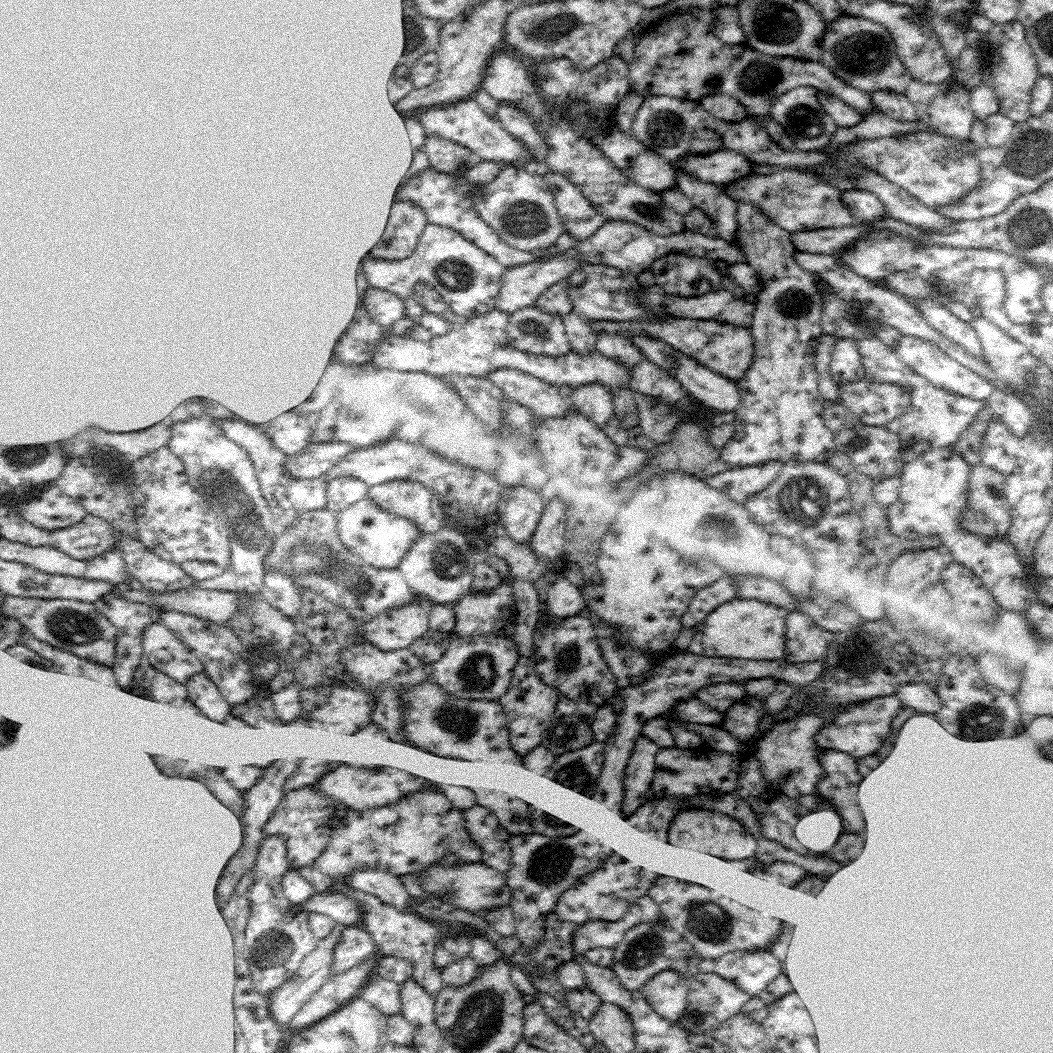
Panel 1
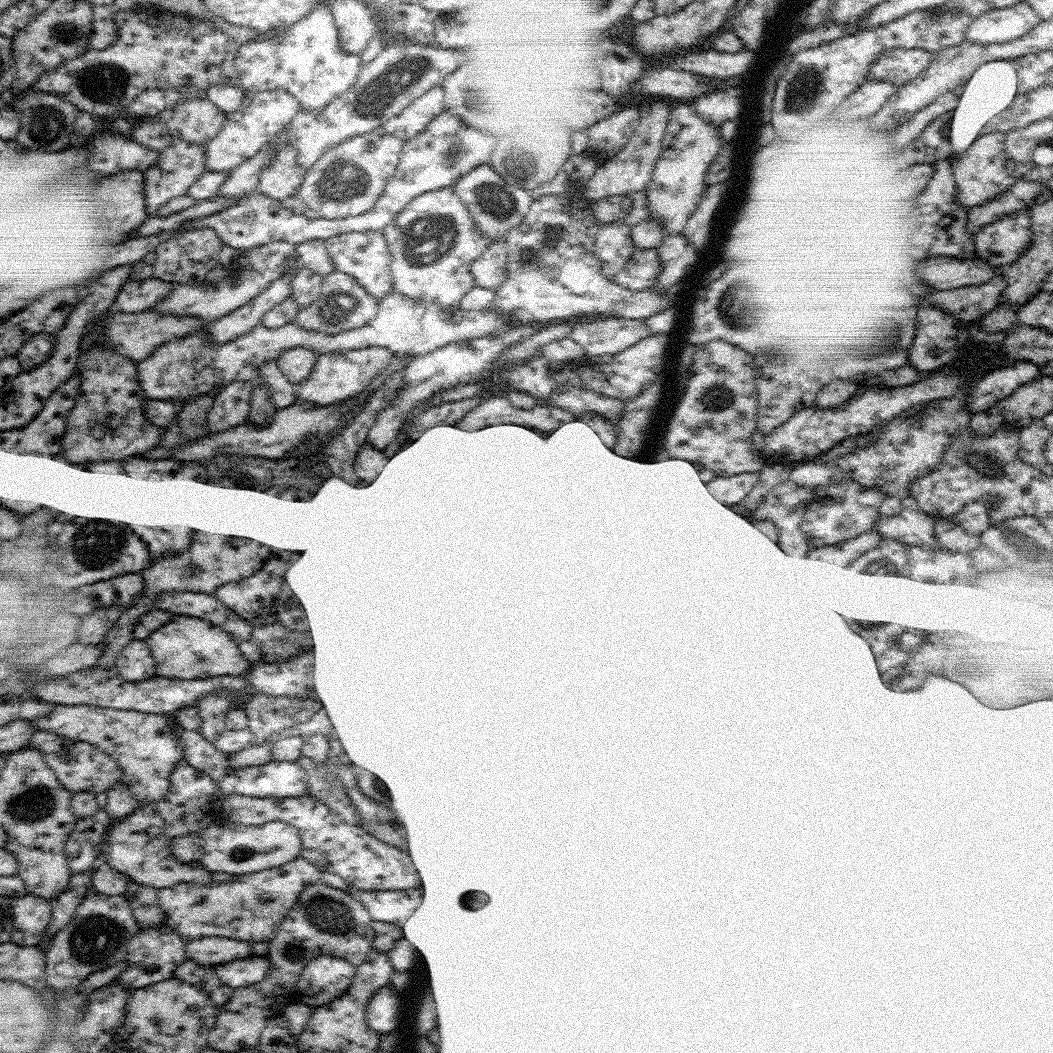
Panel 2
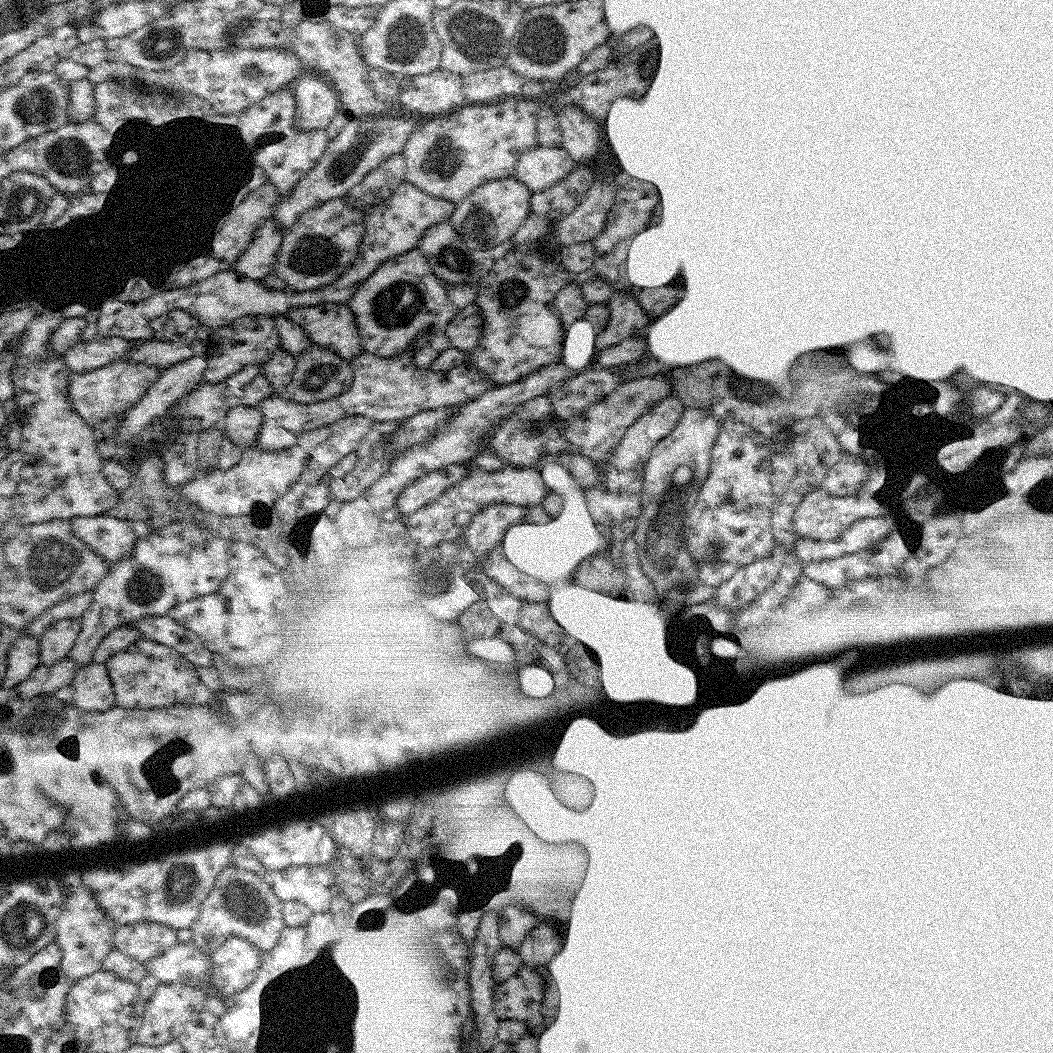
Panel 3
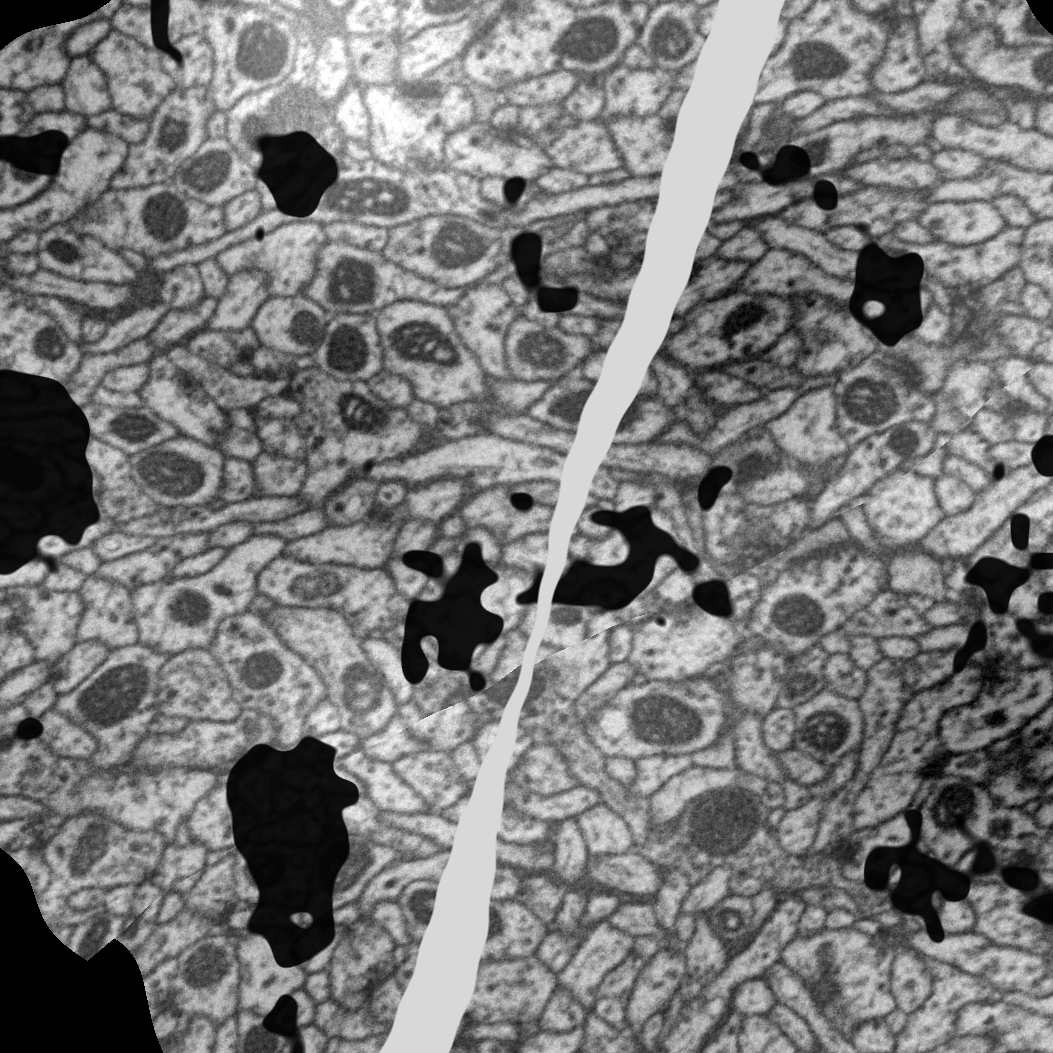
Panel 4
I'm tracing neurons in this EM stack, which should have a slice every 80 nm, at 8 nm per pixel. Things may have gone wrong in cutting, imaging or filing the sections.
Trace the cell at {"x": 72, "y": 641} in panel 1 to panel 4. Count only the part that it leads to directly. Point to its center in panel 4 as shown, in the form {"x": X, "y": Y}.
{"x": 220, "y": 820}

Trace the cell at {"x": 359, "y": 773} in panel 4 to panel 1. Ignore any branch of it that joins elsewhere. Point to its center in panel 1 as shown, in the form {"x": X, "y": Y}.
{"x": 202, "y": 692}

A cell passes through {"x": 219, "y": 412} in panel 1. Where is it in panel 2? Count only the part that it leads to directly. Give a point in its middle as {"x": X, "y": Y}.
{"x": 620, "y": 376}

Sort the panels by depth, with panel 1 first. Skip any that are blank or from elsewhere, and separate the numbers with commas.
1, 3, 2, 4

